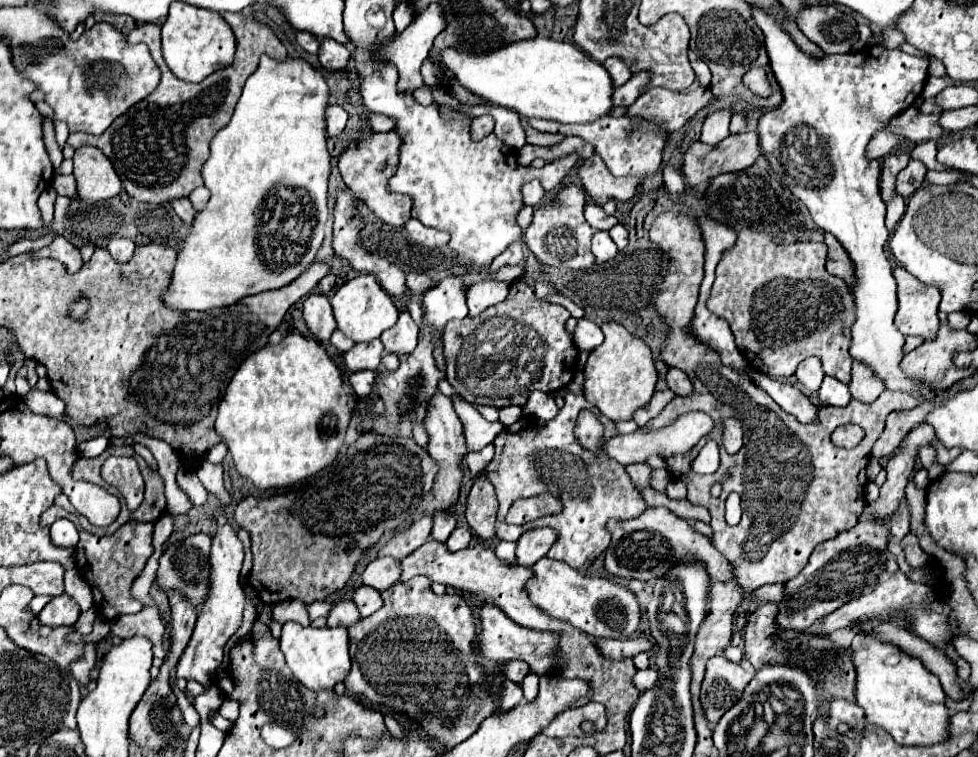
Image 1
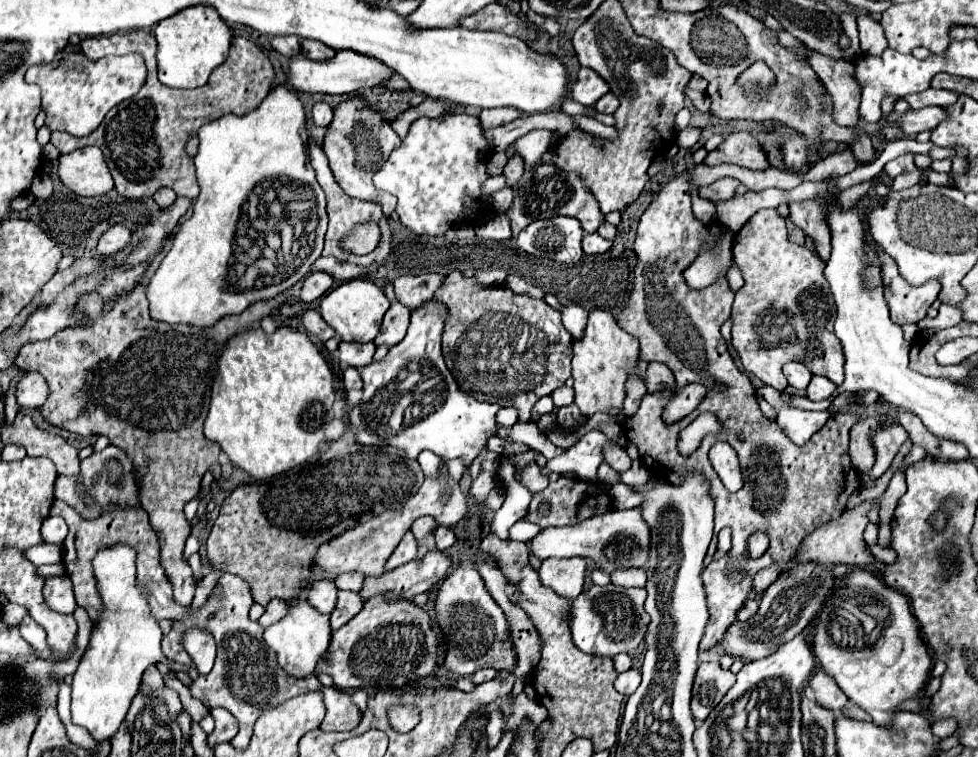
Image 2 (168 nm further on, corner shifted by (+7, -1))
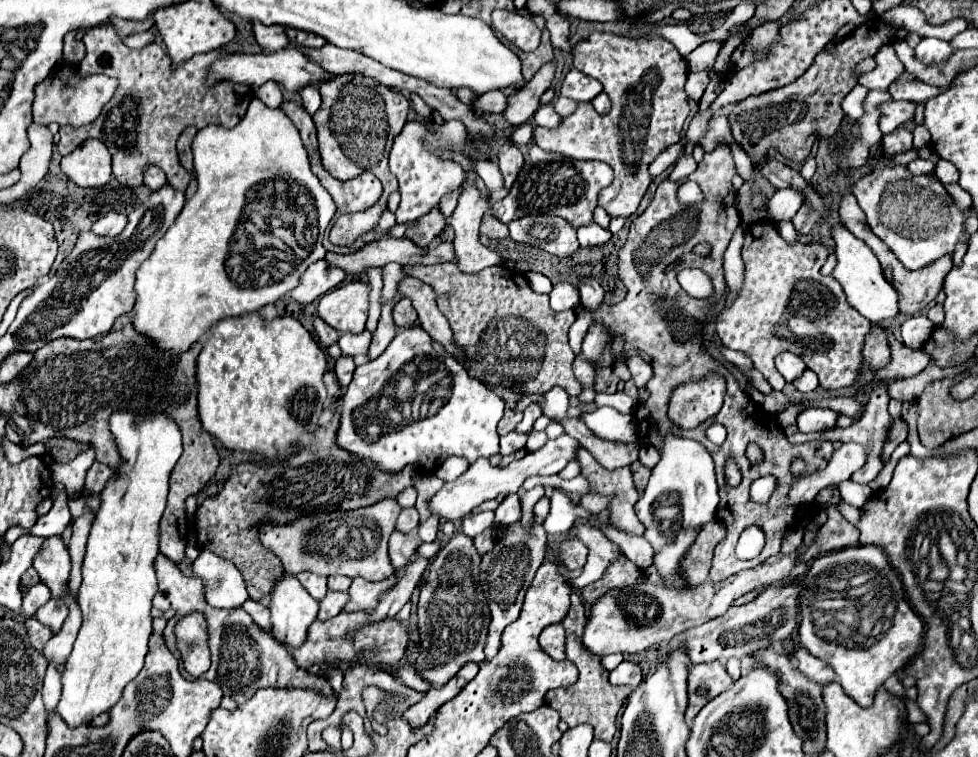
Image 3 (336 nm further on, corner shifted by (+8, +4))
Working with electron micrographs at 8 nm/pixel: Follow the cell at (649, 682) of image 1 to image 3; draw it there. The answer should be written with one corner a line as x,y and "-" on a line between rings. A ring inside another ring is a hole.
622,662
610,672
610,684
614,686
632,686
636,688
642,682
642,672
640,666
634,662

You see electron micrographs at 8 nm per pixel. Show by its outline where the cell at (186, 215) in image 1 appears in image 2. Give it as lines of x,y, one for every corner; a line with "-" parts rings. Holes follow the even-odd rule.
161,189
161,191
157,191
155,195
153,195
153,199
155,199
155,203
161,207
161,209
169,209
173,203
175,203
175,199
177,199
177,195
171,191
171,189

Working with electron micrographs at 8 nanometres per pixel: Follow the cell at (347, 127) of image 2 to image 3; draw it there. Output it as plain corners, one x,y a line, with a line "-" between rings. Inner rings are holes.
364,74
330,76
328,80
320,82
320,94
322,106
314,114
314,124
318,132
318,150
324,168
338,180
350,180
352,176
368,170
382,182
384,188
380,200
374,206
364,212
344,214
334,222
330,230
330,242
336,246
350,246
360,234
374,230
382,210
386,208
390,192
398,190
398,180
388,168
388,154
392,150
394,138
408,122
410,102
402,92
382,86
378,80
366,78

